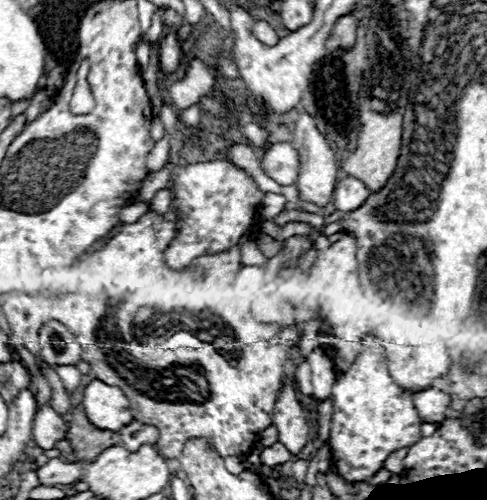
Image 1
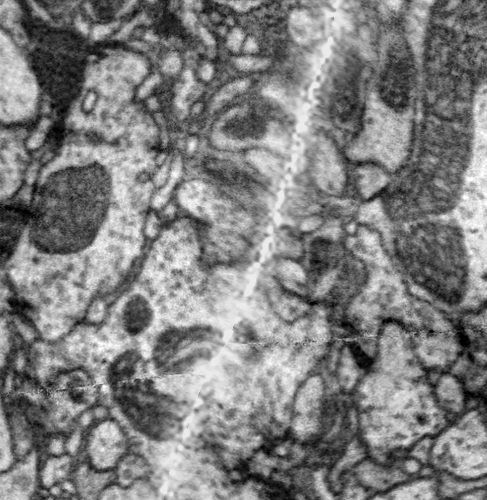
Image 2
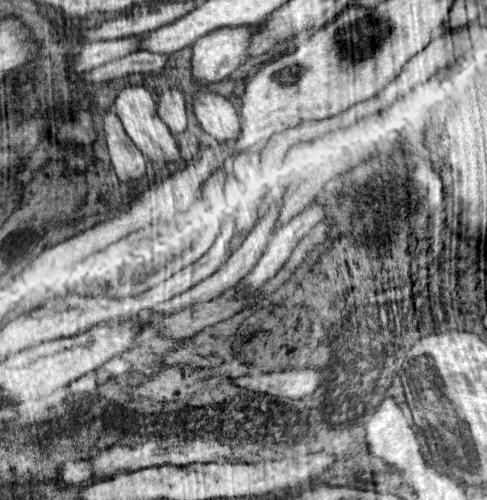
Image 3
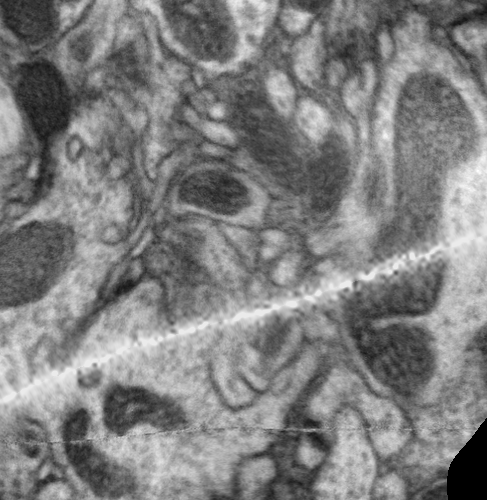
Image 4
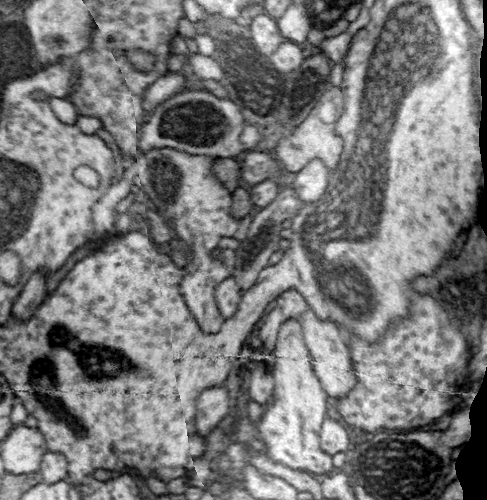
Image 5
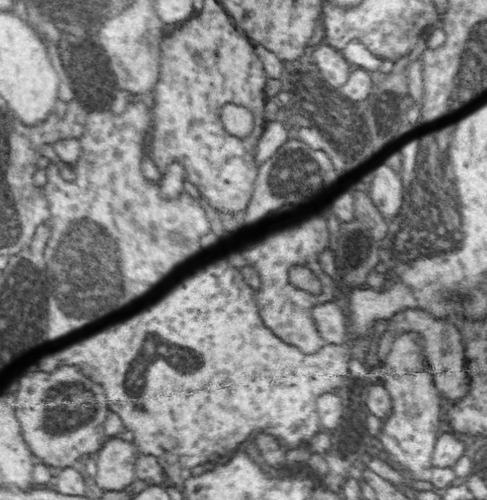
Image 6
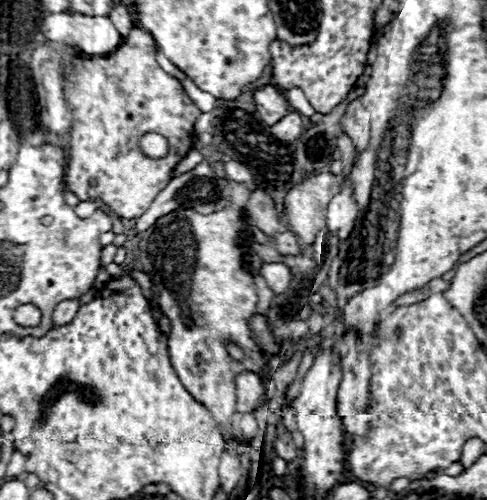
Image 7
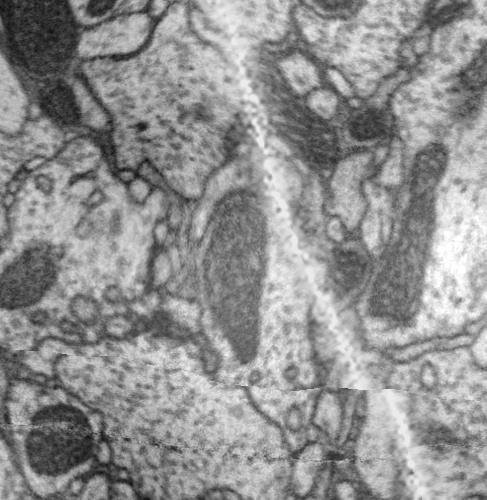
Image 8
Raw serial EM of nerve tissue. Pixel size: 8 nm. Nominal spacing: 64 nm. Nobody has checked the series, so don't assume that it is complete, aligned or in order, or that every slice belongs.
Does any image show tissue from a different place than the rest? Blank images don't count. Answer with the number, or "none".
3

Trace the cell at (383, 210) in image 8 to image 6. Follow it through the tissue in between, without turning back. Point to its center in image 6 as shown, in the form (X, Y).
(386, 194)

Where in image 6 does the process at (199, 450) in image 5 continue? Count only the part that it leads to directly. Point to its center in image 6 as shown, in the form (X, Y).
(320, 445)

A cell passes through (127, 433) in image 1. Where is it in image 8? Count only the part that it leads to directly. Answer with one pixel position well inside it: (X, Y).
(125, 496)

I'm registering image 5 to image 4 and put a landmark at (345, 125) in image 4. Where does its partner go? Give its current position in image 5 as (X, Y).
(321, 64)

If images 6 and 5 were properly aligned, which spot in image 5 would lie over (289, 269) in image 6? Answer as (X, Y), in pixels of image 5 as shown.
(205, 251)

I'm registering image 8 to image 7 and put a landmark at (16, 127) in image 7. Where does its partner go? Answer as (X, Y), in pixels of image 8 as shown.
(60, 127)

